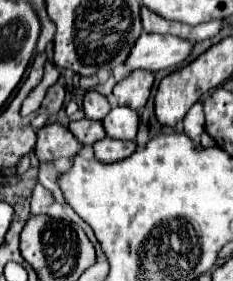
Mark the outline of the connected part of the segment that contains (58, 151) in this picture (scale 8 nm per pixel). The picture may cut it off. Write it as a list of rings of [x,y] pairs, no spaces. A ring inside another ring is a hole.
[[[47,123],[37,131],[37,143],[35,143],[35,155],[39,161],[55,161],[59,157],[75,157],[81,151],[81,143],[73,137],[73,133],[59,125],[59,123]]]

